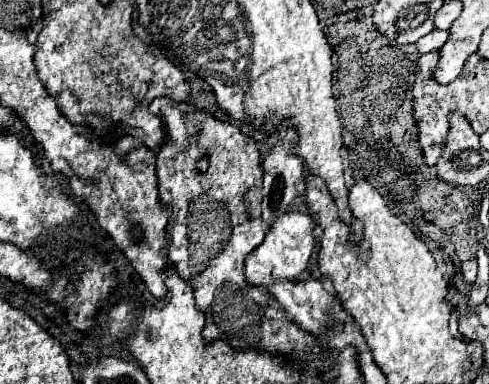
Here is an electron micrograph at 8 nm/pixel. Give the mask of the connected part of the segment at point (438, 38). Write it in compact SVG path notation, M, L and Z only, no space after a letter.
M434 29L432 33L428 33L428 35L424 35L422 39L416 41L416 51L418 51L418 53L438 51L438 49L444 45L446 39L448 39L448 31L438 31L438 29Z

